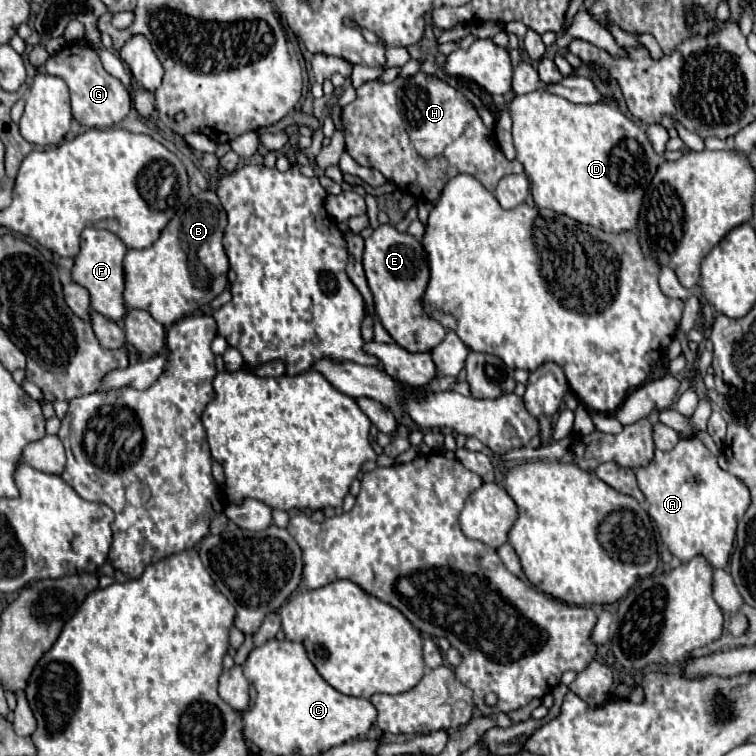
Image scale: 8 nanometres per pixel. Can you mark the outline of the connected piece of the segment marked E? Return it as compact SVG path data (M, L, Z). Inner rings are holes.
M380 225L366 237L364 271L374 295L376 313L390 337L412 353L432 351L446 335L446 329L432 321L422 309L422 295L428 283L428 261L418 239L398 233L392 225Z

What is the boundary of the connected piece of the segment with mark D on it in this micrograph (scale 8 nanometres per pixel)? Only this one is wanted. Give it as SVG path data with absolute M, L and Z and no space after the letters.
M542 89L516 95L510 103L510 115L514 123L512 137L516 159L524 165L537 207L552 209L596 229L608 227L608 233L622 233L636 227L640 201L644 197L644 189L640 185L648 185L652 181L660 161L660 155L652 149L638 123L628 119L618 107L608 107L606 103L576 105L564 97L544 93Z

